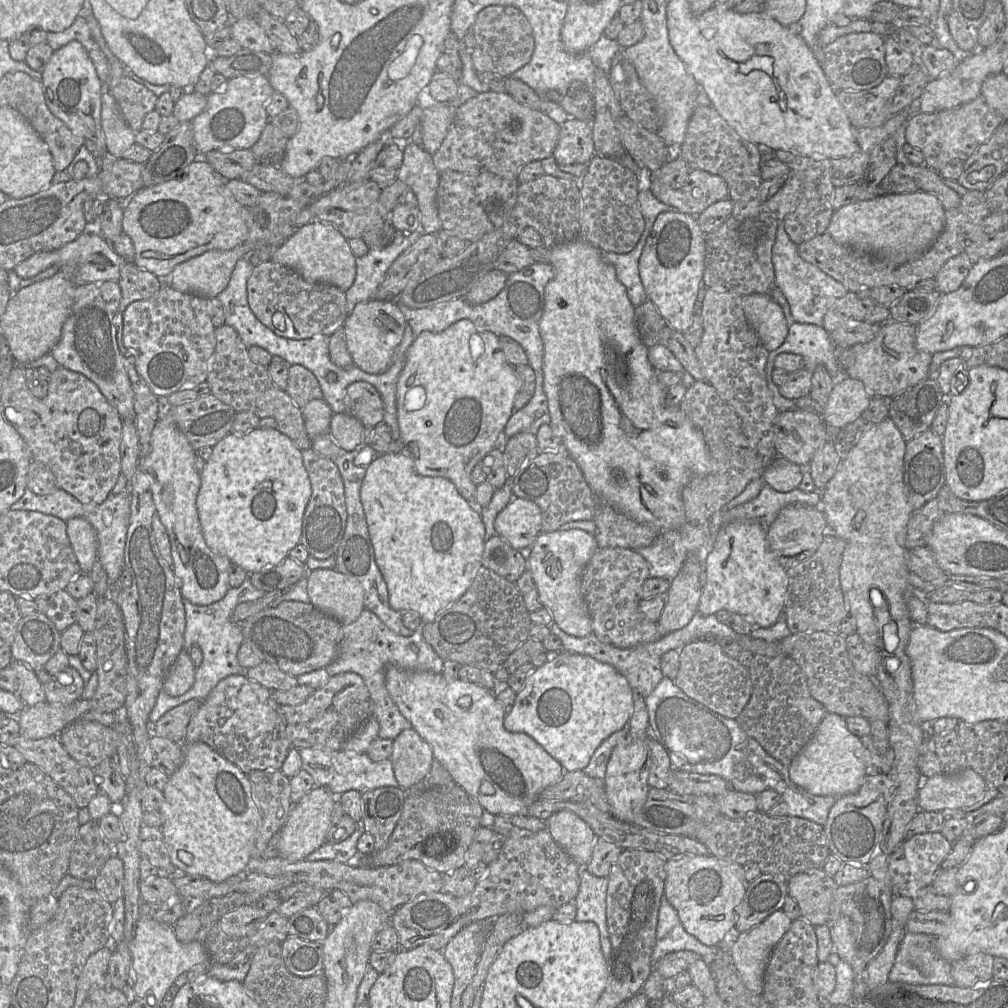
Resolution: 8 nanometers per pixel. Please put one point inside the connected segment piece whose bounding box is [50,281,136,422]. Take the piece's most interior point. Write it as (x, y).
(88, 345)

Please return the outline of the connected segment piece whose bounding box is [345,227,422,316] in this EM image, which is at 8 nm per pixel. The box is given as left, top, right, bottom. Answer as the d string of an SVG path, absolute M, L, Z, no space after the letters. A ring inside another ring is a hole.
M422 229L413 232L396 230L392 242L383 248L371 248L362 257L355 257L356 276L352 286L345 292L347 316L355 306L374 299L379 285L393 261L422 233Z

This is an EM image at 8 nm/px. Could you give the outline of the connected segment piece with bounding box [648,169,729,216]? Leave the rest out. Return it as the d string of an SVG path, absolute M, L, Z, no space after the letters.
M691 169L686 183L679 189L653 178L650 179L648 189L662 203L691 216L698 216L710 205L729 196L723 178L700 169Z

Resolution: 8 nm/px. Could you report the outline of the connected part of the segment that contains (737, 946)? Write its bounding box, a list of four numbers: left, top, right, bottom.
[732,909,792,994]

